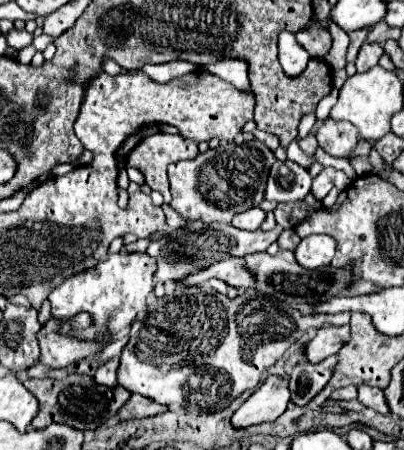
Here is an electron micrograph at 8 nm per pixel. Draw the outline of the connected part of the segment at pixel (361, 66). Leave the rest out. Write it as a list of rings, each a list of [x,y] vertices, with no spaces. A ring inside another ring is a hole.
[[[365,42],[357,54],[357,60],[355,60],[357,72],[367,72],[371,66],[375,66],[379,62],[381,54],[383,54],[383,48],[379,44]]]

